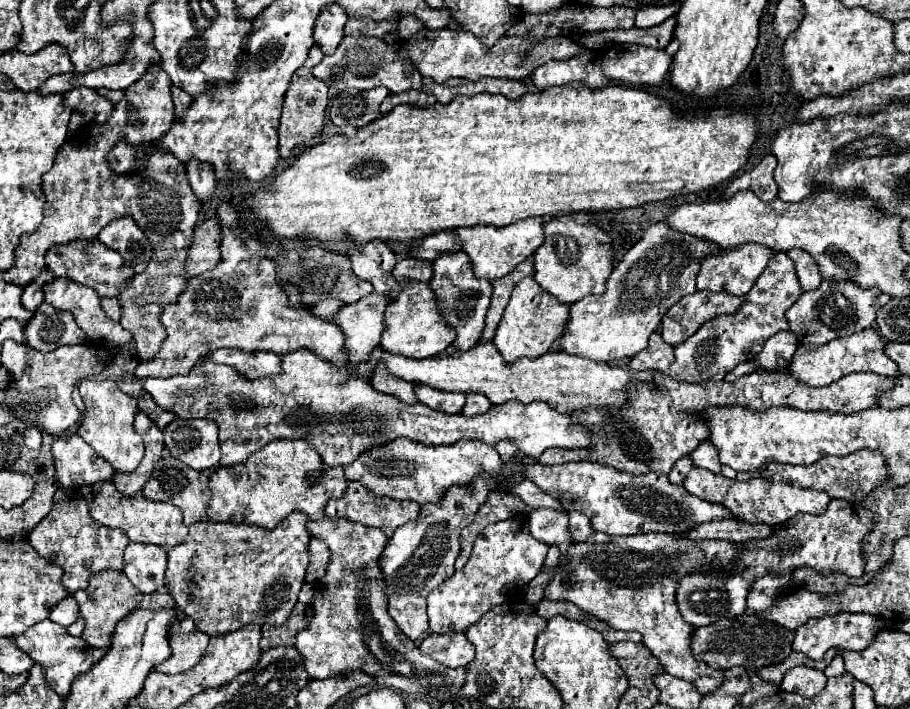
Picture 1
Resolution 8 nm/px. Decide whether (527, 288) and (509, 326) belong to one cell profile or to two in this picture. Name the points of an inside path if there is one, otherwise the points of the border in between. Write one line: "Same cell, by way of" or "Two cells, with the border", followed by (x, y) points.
Same cell, by way of (511, 313)

